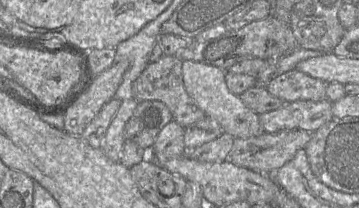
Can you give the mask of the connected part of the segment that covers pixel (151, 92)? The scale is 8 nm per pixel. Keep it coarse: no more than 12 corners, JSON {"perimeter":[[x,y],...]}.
{"perimeter":[[177,56],[148,63],[133,82],[186,128],[206,115],[188,95]]}

